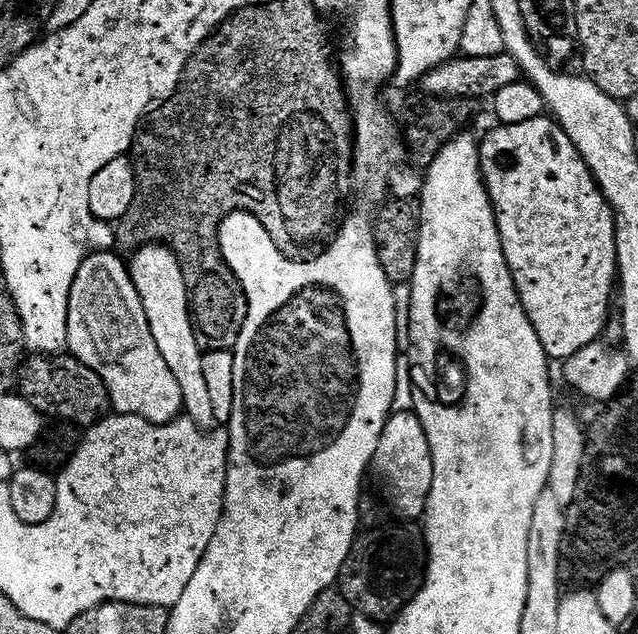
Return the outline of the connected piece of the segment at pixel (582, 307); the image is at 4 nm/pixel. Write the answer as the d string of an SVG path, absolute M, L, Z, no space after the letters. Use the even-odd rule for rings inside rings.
M541 116L534 120L526 120L522 124L504 126L492 134L492 138L483 139L480 142L480 170L484 174L484 183L488 189L488 195L492 201L492 207L496 213L498 232L502 240L502 252L508 261L508 267L512 269L512 279L516 285L516 291L520 297L520 307L526 312L534 332L538 332L538 340L542 348L548 354L549 359L565 360L576 352L590 345L591 342L601 341L606 327L610 322L608 309L614 306L614 291L618 286L618 259L616 256L616 218L612 214L612 205L604 199L604 193L588 171L588 166L582 160L578 148L570 140L570 136L560 127L560 123L548 116ZM564 246L589 246L592 250L564 250Z

